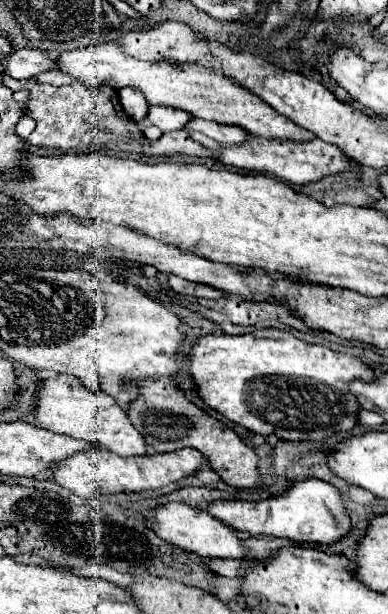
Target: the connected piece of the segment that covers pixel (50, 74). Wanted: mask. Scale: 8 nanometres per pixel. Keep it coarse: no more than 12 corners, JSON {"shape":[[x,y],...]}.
{"shape":[[47,70],[31,78],[35,84],[71,84],[59,70]]}

